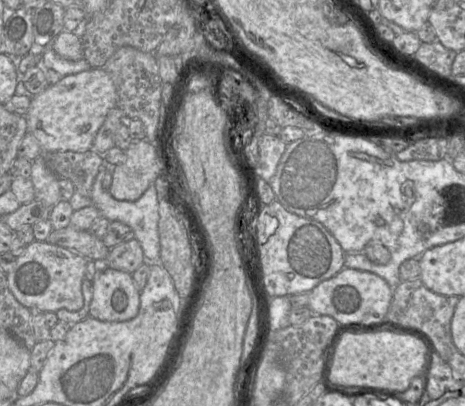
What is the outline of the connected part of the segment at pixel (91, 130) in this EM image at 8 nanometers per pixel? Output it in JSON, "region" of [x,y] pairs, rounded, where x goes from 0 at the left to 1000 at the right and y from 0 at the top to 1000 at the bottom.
{"region":[[[196,167],[138,187],[92,227],[67,236],[65,261],[52,283],[58,325],[77,337],[92,374],[191,372],[232,276],[247,264],[252,224],[239,190],[222,167]]]}

